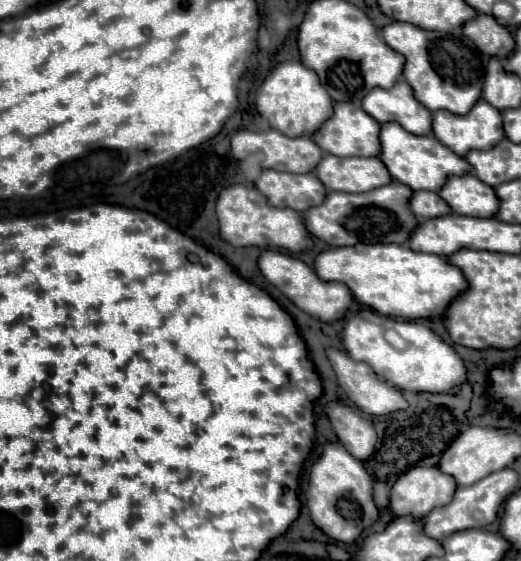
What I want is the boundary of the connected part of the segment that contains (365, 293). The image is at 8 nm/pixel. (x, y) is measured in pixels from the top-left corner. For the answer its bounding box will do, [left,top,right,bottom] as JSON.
[315,245,463,319]

